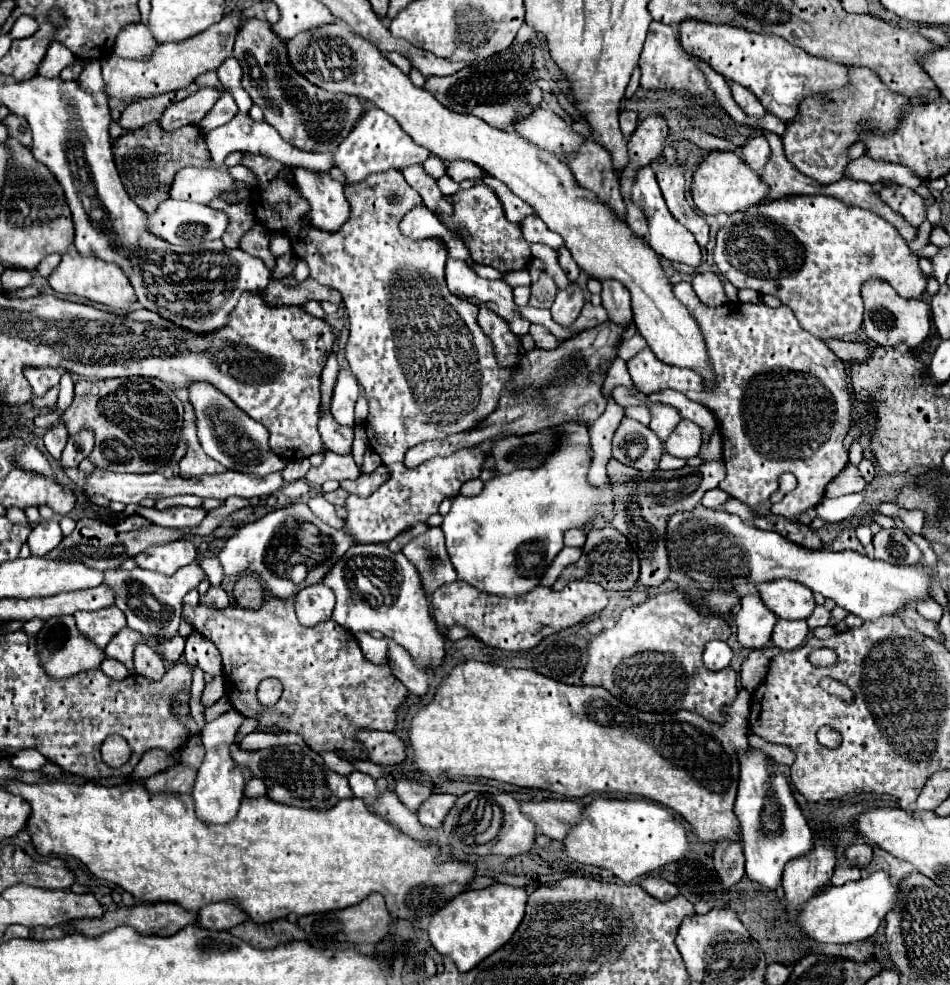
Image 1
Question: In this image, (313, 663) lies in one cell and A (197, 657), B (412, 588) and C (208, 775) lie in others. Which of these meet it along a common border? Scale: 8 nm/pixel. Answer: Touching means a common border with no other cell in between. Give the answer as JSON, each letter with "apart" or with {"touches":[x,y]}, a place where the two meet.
{"A":{"touches":[215,646]},"B":{"touches":[343,627]},"C":{"touches":[238,712]}}

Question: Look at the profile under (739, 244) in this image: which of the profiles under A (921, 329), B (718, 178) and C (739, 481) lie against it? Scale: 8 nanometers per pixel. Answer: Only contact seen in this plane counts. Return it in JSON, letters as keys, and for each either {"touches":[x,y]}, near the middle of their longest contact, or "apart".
{"A":{"touches":[890,285]},"B":{"touches":[747,207]},"C":{"touches":[800,324]}}

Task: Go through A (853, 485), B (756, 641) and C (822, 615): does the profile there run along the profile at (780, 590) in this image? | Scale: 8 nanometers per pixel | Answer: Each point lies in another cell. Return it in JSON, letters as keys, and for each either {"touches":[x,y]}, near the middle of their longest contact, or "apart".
{"A":"apart","B":{"touches":[767,605]},"C":{"touches":[811,613]}}

